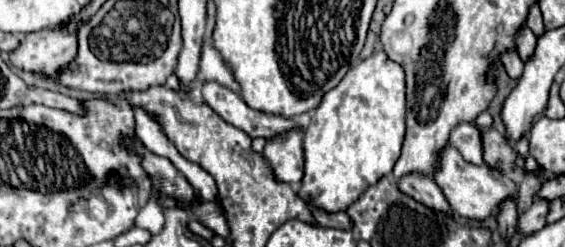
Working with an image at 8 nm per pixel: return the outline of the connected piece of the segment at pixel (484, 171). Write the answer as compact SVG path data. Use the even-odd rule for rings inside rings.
M447 145L443 149L441 161L439 161L439 171L433 175L433 179L437 181L437 185L441 187L443 195L447 197L451 209L465 217L465 219L477 219L483 221L489 215L497 213L497 207L505 201L505 199L515 199L517 197L517 183L513 179L509 179L507 175L503 175L501 171L489 167L489 165L473 165L467 163L459 151L455 151L455 147Z

